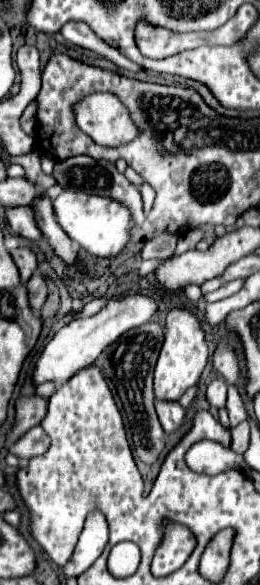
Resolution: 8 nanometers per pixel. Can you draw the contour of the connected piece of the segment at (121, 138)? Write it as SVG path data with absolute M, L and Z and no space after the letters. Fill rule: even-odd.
M110 92L84 96L84 100L76 102L74 116L76 126L100 146L116 148L140 134L127 108Z

